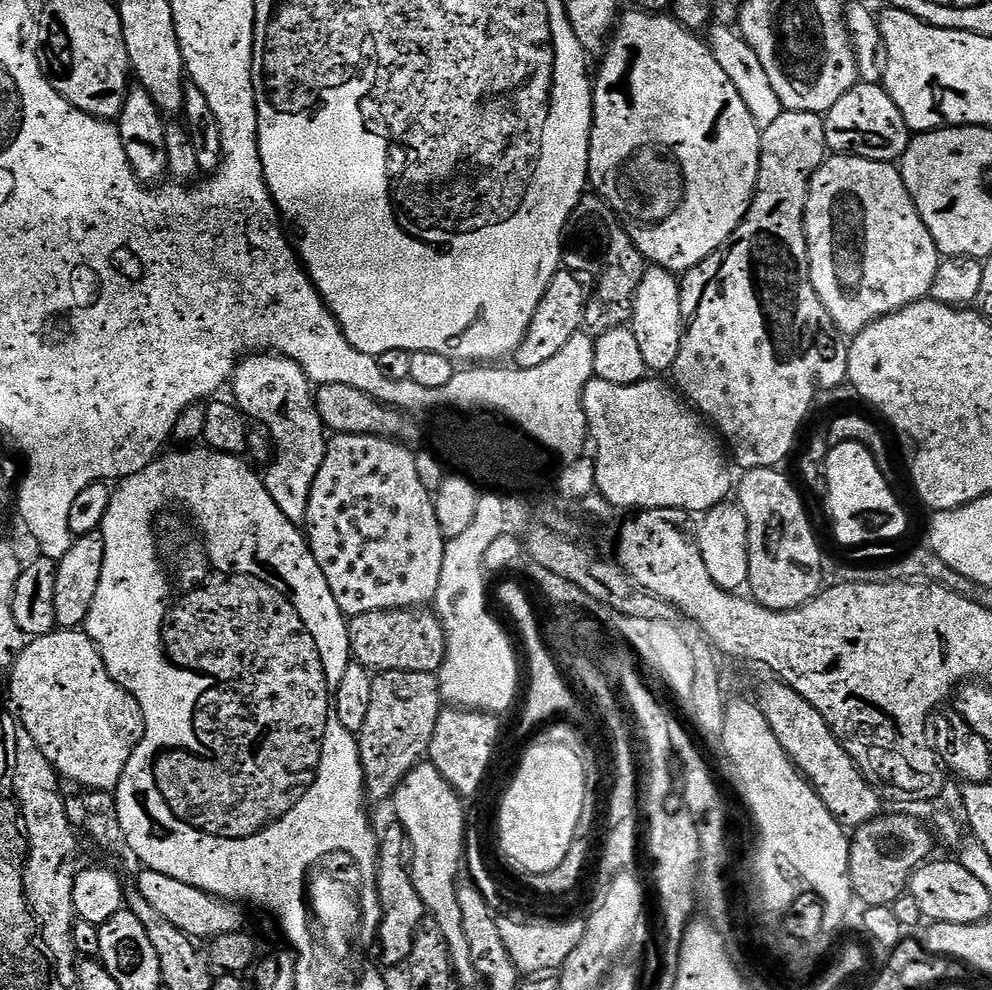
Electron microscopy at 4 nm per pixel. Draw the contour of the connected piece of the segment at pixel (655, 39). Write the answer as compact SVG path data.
M631 10L619 17L618 23L603 49L604 61L600 64L600 73L595 73L592 89L592 137L588 147L588 183L591 191L606 201L616 212L626 234L634 242L634 246L649 265L665 268L667 272L683 274L698 266L714 250L718 250L734 234L734 230L744 221L748 207L752 205L752 195L756 192L758 170L760 169L760 133L761 129L750 118L750 110L746 110L746 102L738 90L734 90L734 82L730 82L730 74L718 66L718 58L714 58L711 47L699 40L695 31L689 30L676 21L675 15L642 12Z

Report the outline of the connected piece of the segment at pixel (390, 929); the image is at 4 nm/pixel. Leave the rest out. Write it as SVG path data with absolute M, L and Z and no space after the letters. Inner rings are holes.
M399 822L392 825L379 837L379 856L377 858L377 888L381 900L380 933L378 953L388 964L407 965L414 947L415 931L426 917L422 898L414 890L412 873L412 843L406 830Z

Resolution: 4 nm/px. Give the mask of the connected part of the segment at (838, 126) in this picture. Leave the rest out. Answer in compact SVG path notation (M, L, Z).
M857 82L830 110L823 113L826 148L829 153L896 162L908 148L910 130L902 110L894 106L894 98L880 84Z

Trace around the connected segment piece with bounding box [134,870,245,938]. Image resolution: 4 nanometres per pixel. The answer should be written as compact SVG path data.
M147 870L141 873L141 876L134 880L134 887L140 891L142 898L146 898L146 902L150 902L150 906L154 906L154 910L158 910L162 918L174 922L174 926L178 926L178 930L182 930L188 936L211 938L239 932L245 927L244 916L236 909L239 907L229 906L194 886L186 886L186 882L178 882L178 878L166 878L166 874Z

